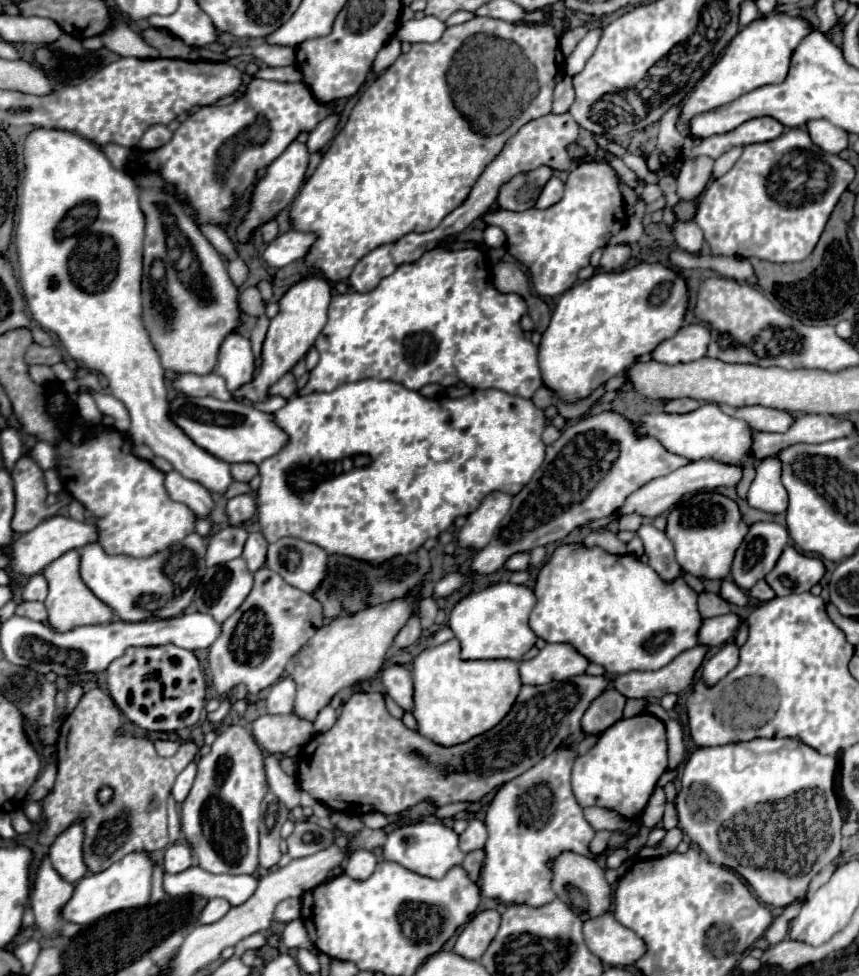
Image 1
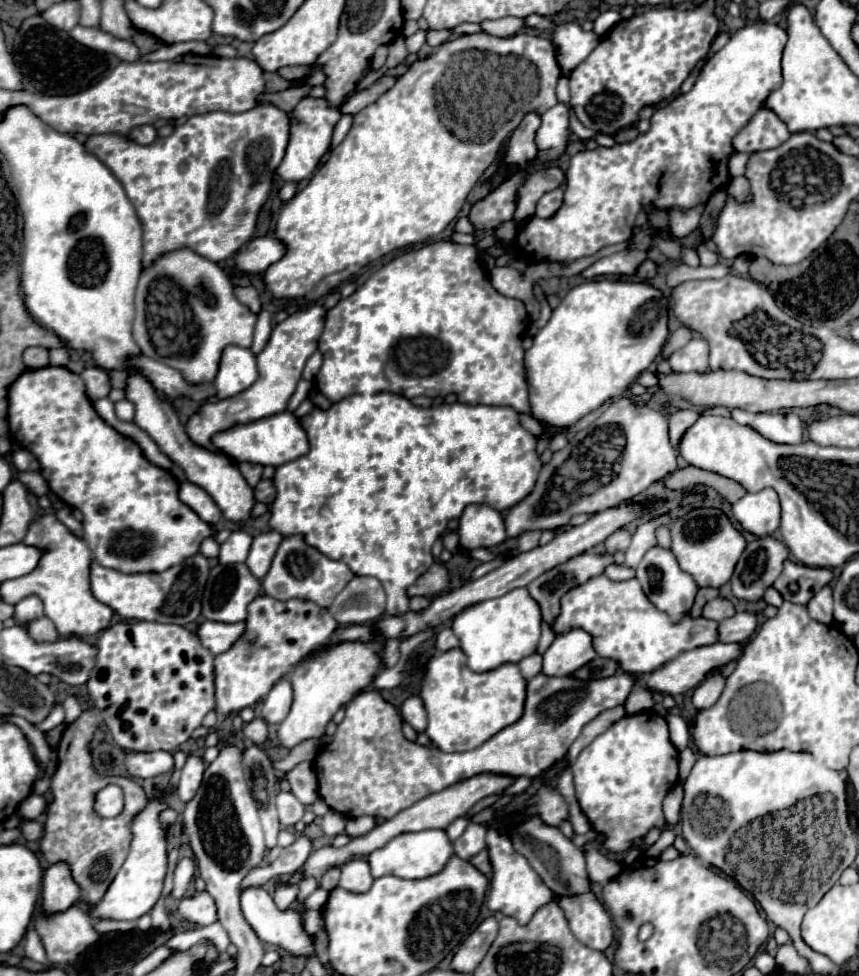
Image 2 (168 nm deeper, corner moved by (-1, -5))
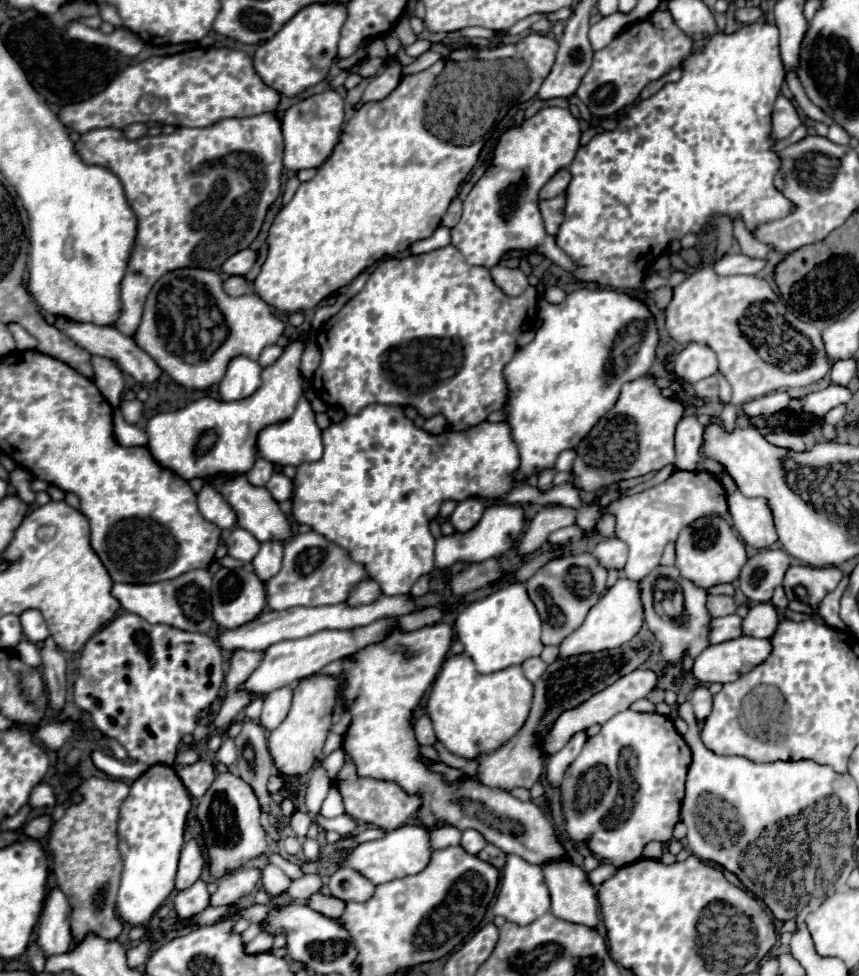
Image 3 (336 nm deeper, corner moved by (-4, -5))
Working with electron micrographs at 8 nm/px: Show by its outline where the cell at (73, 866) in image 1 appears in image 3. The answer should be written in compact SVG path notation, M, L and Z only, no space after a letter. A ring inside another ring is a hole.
M54 887L48 893L38 921L38 945L46 957L66 953L72 947L74 939L70 931L70 911L68 897L60 891L60 887Z

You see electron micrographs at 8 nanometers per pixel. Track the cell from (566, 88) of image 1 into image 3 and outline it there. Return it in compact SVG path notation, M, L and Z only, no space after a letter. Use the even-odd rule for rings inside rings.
M544 107L540 109L532 119L524 121L520 127L508 129L496 147L492 167L484 173L484 177L476 183L476 187L470 191L470 195L464 201L464 213L460 223L452 229L452 245L458 247L458 251L464 255L464 259L470 265L480 267L494 267L500 257L510 249L538 249L544 257L548 257L552 263L560 265L564 271L574 273L578 265L554 243L554 237L550 237L544 231L544 223L538 211L538 191L548 183L548 179L562 167L568 167L580 147L580 125L576 117L570 113L570 109L562 107Z

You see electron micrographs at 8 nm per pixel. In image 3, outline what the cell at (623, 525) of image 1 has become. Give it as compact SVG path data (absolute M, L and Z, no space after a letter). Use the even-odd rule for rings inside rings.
M610 537L610 539L600 541L600 543L594 547L592 555L594 555L594 557L602 563L602 567L606 567L606 569L612 569L612 567L622 569L624 563L626 563L626 557L628 557L628 545L626 545L622 539L618 539L618 537Z

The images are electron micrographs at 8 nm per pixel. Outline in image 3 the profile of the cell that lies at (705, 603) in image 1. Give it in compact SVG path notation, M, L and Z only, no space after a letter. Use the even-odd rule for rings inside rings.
M708 595L706 607L712 617L724 617L724 615L732 615L738 611L738 605L728 595Z

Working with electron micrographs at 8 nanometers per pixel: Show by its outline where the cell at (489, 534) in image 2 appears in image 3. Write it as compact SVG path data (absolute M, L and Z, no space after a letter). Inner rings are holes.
M466 499L466 501L456 505L456 509L454 509L452 517L450 517L450 523L460 533L470 531L480 521L480 515L484 515L484 509L486 509L486 505L480 499Z

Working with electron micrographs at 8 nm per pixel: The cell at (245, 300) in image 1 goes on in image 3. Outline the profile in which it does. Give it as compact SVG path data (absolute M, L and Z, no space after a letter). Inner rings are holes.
M234 275L234 277L228 277L228 279L224 281L224 291L226 291L228 295L232 295L232 297L246 295L246 293L250 291L250 283L248 283L244 277Z

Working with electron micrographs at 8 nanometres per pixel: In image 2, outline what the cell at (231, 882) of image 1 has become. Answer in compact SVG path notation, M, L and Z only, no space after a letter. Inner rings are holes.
M261 887L245 889L241 893L241 909L243 909L243 915L245 915L247 923L253 927L253 931L259 935L259 939L263 943L277 945L277 947L289 951L295 957L305 957L307 959L307 957L315 955L315 937L305 931L305 927L303 927L303 915L299 911L295 911L295 909L281 911L273 903L273 897L265 889L261 889Z

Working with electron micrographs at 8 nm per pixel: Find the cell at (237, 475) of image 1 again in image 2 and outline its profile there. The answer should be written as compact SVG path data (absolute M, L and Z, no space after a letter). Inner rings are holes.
M241 463L239 469L241 469L245 481L247 481L251 487L255 487L255 485L261 481L261 473L263 473L263 467L261 467L261 465L255 465L255 463Z

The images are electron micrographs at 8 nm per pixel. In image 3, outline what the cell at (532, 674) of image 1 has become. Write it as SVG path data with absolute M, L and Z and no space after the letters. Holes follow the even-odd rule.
M620 577L608 589L608 593L592 607L592 611L588 611L584 623L576 631L572 631L572 635L568 635L568 639L564 639L564 643L560 643L560 657L568 659L568 655L596 653L596 651L620 647L620 645L628 643L640 631L642 623L644 623L644 615L642 615L642 605L640 605L640 597L638 597L638 585L636 585L636 581Z

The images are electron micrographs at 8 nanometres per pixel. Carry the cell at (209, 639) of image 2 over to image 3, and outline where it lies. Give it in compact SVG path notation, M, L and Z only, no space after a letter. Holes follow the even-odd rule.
M382 595L376 603L370 605L360 605L360 607L348 607L346 603L338 605L326 605L326 607L292 607L286 611L262 611L252 623L246 623L244 627L236 627L236 631L220 631L218 643L224 651L236 651L236 649L246 649L246 651L258 651L258 649L268 649L272 643L280 643L286 639L302 639L308 635L314 635L322 629L352 629L352 627L362 627L370 625L376 619L382 617L396 617L414 611L414 601L410 595L398 595L398 597L388 597Z

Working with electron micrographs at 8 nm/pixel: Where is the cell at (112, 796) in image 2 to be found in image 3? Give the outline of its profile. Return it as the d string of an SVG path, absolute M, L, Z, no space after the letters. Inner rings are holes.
M152 765L132 783L132 791L120 807L118 849L124 859L118 891L118 915L130 925L144 925L174 891L176 865L184 845L186 815L192 807L190 793L168 765Z

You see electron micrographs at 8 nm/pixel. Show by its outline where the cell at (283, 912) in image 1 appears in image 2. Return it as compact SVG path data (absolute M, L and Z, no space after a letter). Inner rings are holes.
M283 879L275 881L273 899L275 899L275 905L279 909L289 909L291 903L297 899L297 893L299 893L299 887L295 883L289 883L289 881L283 881Z

